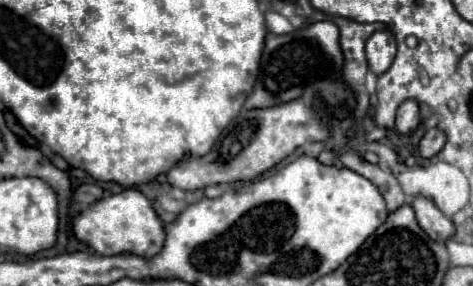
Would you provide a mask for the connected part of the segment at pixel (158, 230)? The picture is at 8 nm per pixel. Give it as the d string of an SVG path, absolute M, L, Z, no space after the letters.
M135 188L93 202L87 210L79 212L73 218L73 232L77 240L91 246L101 256L131 252L137 256L151 258L163 248L163 240L165 240L163 222L159 220L151 202Z

